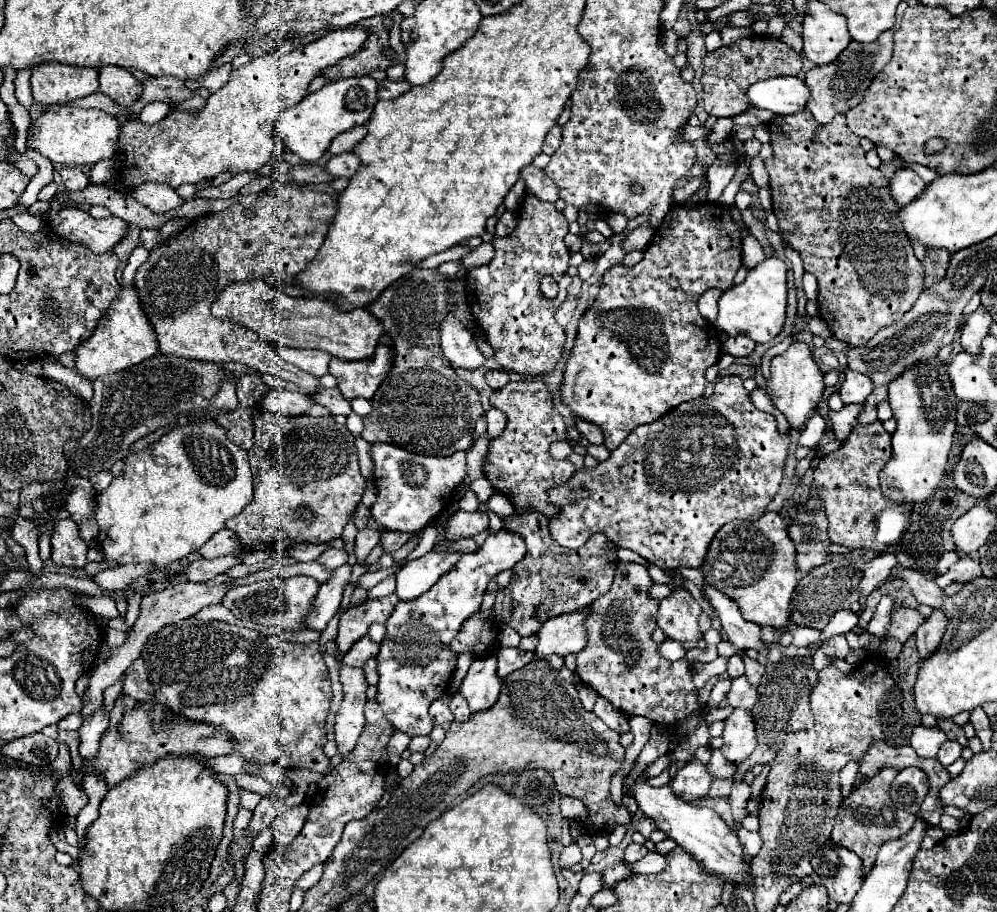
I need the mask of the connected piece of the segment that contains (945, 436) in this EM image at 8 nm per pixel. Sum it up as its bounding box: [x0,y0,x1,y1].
[881,357,957,505]

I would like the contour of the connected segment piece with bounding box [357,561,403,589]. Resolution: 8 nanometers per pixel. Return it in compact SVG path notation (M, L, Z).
M395 561L389 569L381 569L381 571L375 571L375 573L365 573L365 575L361 575L361 579L359 579L359 587L363 587L363 589L371 589L371 587L375 587L377 583L381 583L383 579L387 579L389 575L393 575L395 571L399 571L403 565L399 565L399 561Z

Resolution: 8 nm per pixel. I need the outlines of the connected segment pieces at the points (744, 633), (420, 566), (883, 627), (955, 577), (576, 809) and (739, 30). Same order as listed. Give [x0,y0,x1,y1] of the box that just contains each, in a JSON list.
[[701,583,765,651],[397,553,459,601],[867,595,893,639],[935,557,981,589],[561,797,587,821],[719,27,753,45]]

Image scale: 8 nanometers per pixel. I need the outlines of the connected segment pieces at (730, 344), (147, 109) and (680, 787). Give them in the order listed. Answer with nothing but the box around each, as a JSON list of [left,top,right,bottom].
[[723,335,755,357],[139,101,169,123],[671,757,711,801]]

